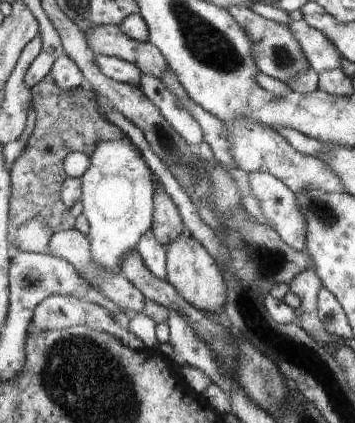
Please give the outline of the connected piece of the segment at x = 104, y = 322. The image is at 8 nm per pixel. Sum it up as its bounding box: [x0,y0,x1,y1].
[31,294,145,350]

